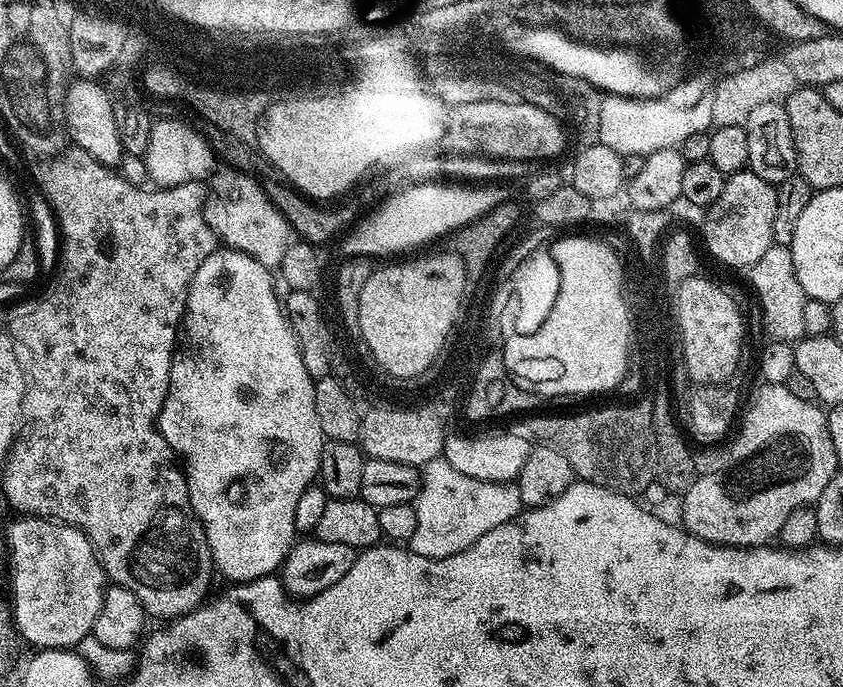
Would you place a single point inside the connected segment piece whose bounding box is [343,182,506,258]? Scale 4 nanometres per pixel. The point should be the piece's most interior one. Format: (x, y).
(415, 214)

